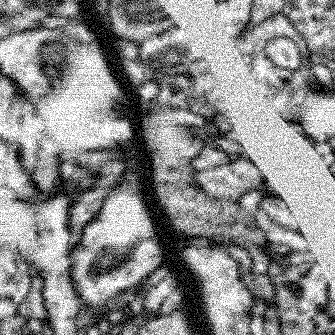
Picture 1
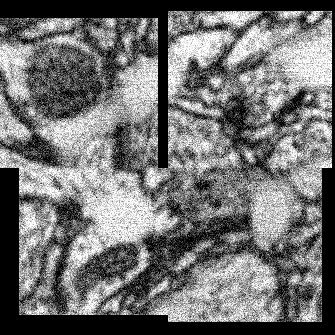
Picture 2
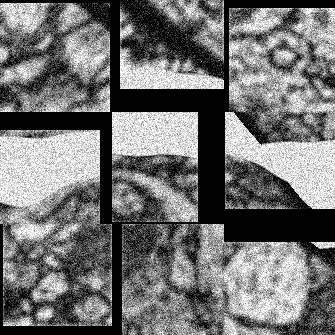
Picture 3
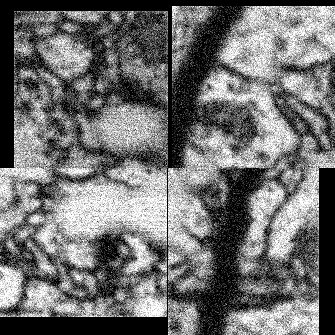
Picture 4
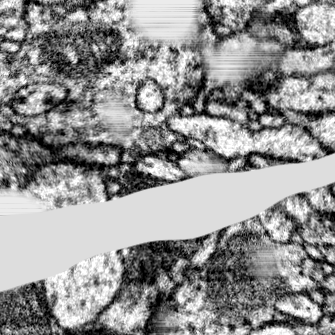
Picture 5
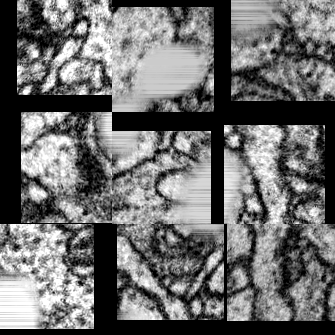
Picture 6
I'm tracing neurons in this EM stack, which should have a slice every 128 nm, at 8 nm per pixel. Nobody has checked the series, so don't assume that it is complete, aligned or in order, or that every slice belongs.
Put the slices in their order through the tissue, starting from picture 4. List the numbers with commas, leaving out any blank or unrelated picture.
4, 2, 1, 6, 3, 5

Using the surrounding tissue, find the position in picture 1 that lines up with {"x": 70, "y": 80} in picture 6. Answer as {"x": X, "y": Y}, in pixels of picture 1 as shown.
{"x": 171, "y": 308}

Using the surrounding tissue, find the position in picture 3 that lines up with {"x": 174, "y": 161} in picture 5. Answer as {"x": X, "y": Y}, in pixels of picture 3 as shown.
{"x": 150, "y": 180}

